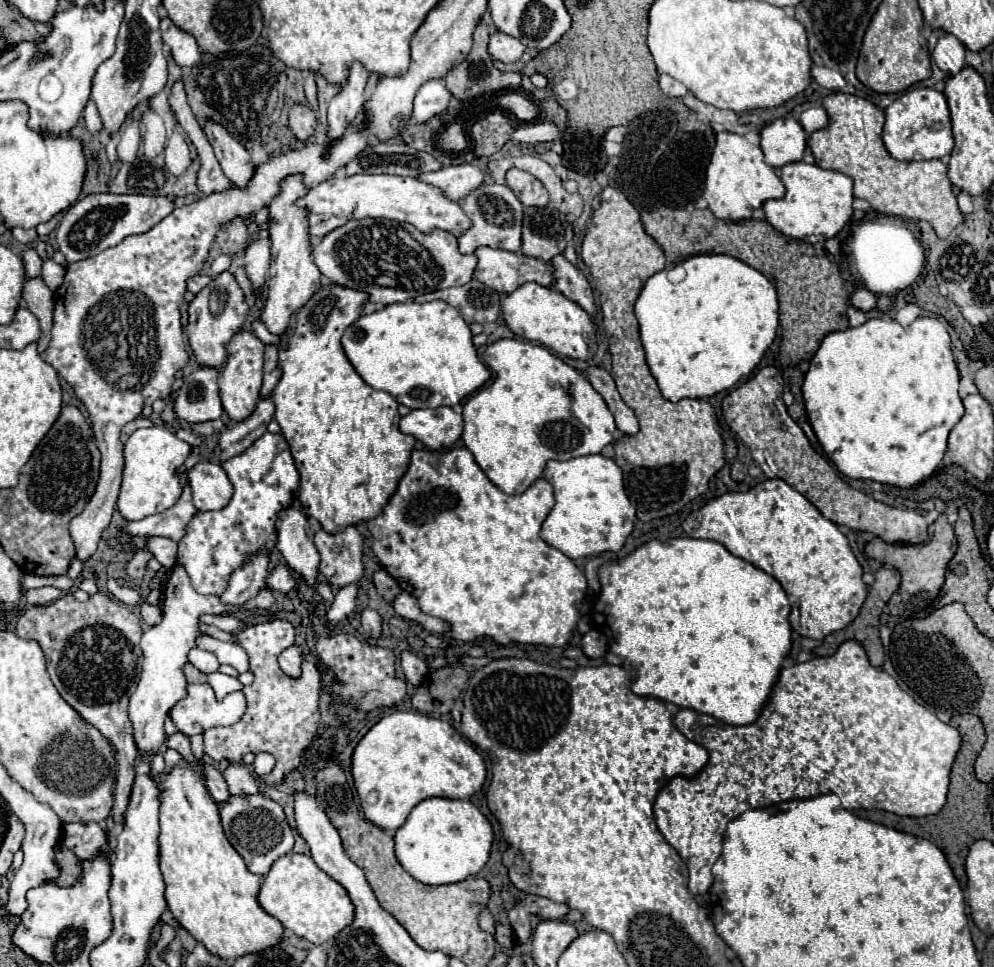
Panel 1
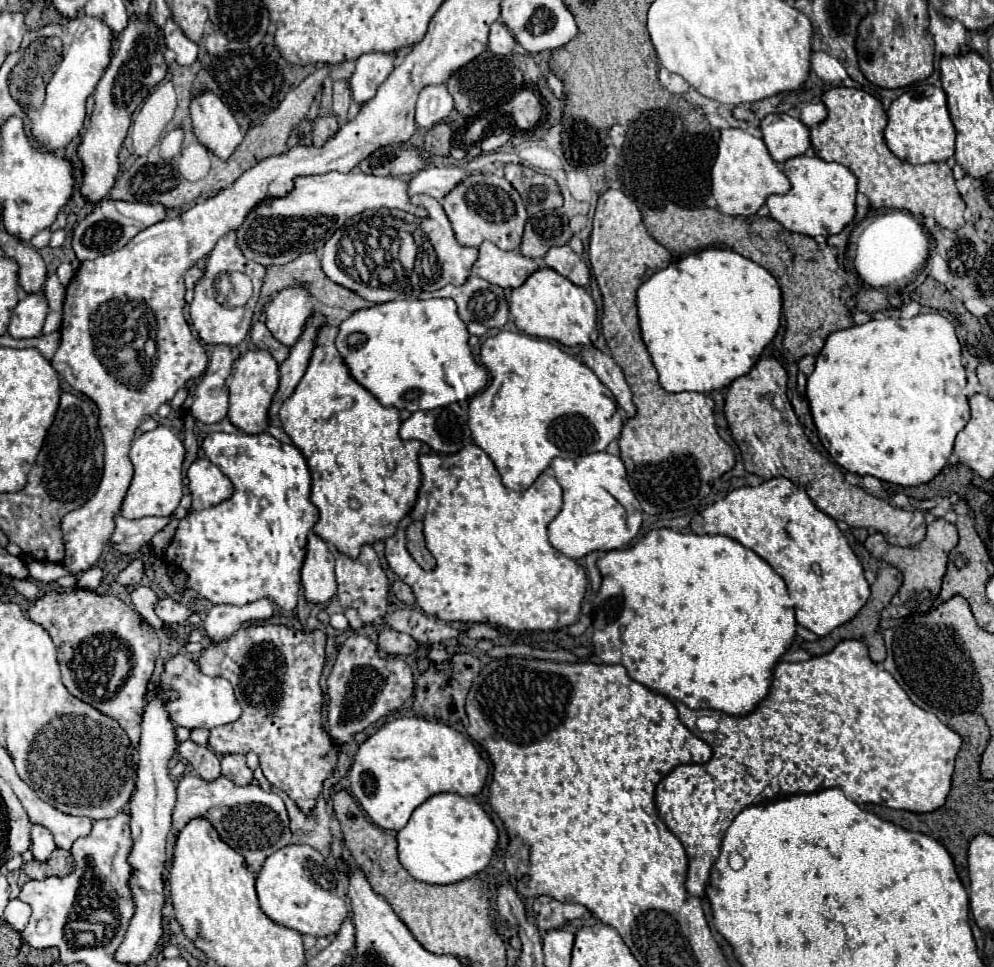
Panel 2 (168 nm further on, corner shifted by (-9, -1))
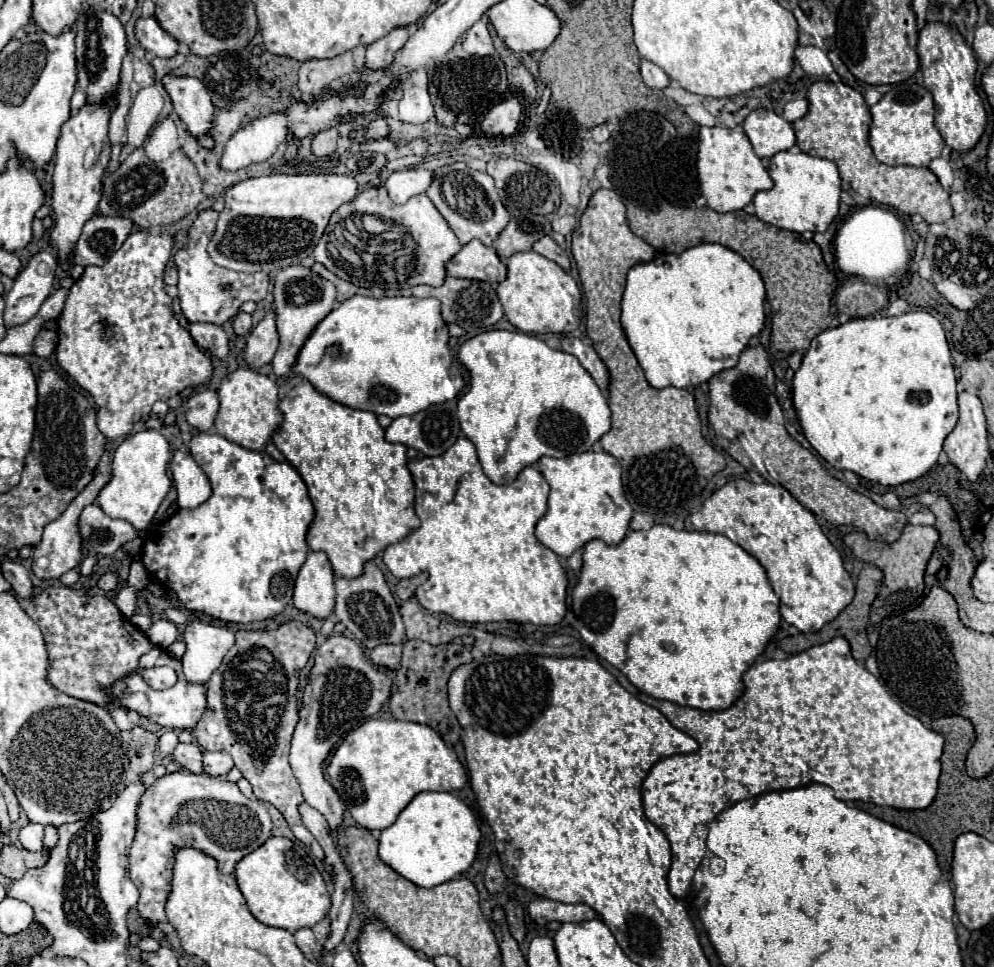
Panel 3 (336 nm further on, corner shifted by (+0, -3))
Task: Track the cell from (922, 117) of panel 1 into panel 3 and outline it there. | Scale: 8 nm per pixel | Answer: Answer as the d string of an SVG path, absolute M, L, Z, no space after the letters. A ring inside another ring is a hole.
M913 78L891 86L891 90L875 106L871 106L871 114L873 114L873 124L869 132L869 142L879 162L889 166L897 164L929 166L931 160L941 156L945 142L939 130L935 128L933 96Z

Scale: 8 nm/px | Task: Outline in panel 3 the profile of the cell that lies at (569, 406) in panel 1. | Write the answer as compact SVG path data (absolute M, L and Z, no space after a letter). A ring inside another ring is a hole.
M489 330L463 342L459 360L469 370L469 390L459 398L457 418L463 434L475 444L485 476L493 484L507 484L519 476L525 466L537 464L543 456L565 458L587 452L609 432L611 410L595 380L577 364L577 358L549 348L543 340L525 332Z

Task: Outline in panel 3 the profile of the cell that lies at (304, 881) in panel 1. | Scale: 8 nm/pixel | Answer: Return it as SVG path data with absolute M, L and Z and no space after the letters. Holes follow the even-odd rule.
M269 838L261 848L257 848L255 852L251 852L249 856L245 856L239 864L237 864L237 882L239 882L239 890L243 892L247 906L251 910L251 914L267 924L267 926L275 926L275 928L283 928L289 932L297 932L299 928L311 928L317 922L321 922L329 908L331 908L331 894L327 890L327 884L321 876L321 872L315 868L313 860L309 858L307 850L297 844L291 842L289 838Z

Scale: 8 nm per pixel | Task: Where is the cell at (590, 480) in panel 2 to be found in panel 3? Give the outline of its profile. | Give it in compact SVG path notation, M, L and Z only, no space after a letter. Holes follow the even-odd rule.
M589 450L561 460L545 456L539 460L539 468L551 486L549 510L535 526L535 536L543 546L561 558L569 558L589 540L619 544L625 538L633 510L625 500L621 466L611 454ZM613 496L619 496L619 504L613 502Z

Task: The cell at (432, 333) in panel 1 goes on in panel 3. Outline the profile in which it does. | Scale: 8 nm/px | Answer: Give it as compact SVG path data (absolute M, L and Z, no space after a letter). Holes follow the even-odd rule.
M353 296L339 304L337 310L325 316L313 330L299 352L293 376L305 376L319 392L349 408L371 410L391 418L417 414L433 404L457 398L465 380L453 362L449 350L449 330L441 318L441 302L437 298L365 298Z

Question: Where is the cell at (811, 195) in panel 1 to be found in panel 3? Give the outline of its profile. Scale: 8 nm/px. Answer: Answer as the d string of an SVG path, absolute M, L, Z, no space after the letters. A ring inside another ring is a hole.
M779 152L769 160L769 174L775 182L771 190L757 192L753 204L757 218L763 222L791 232L825 232L839 212L841 176L831 160L815 158L805 152Z

